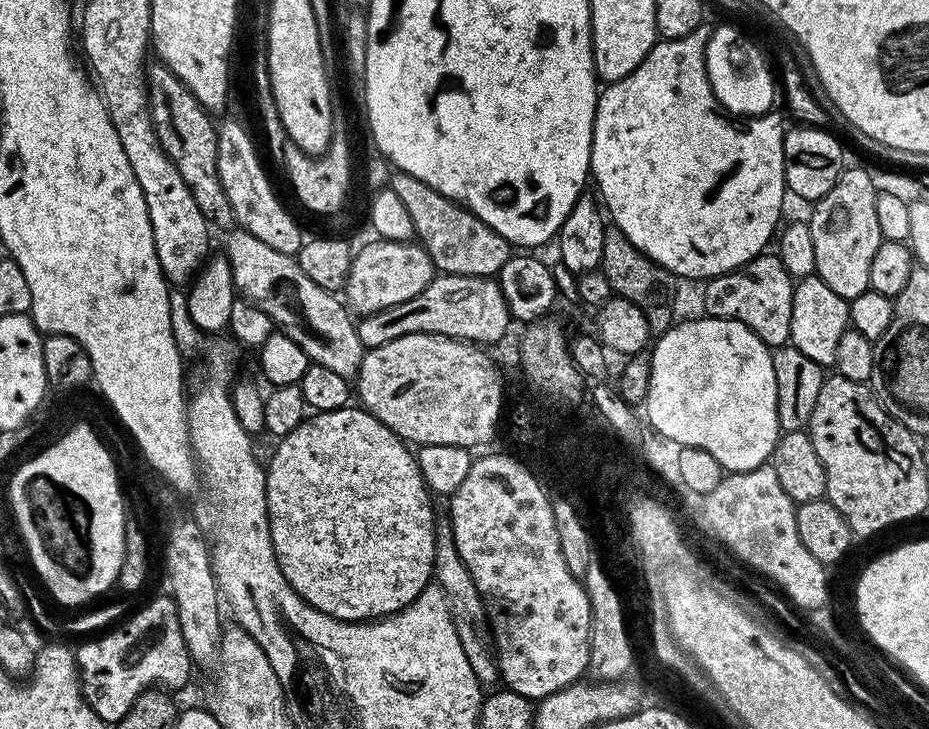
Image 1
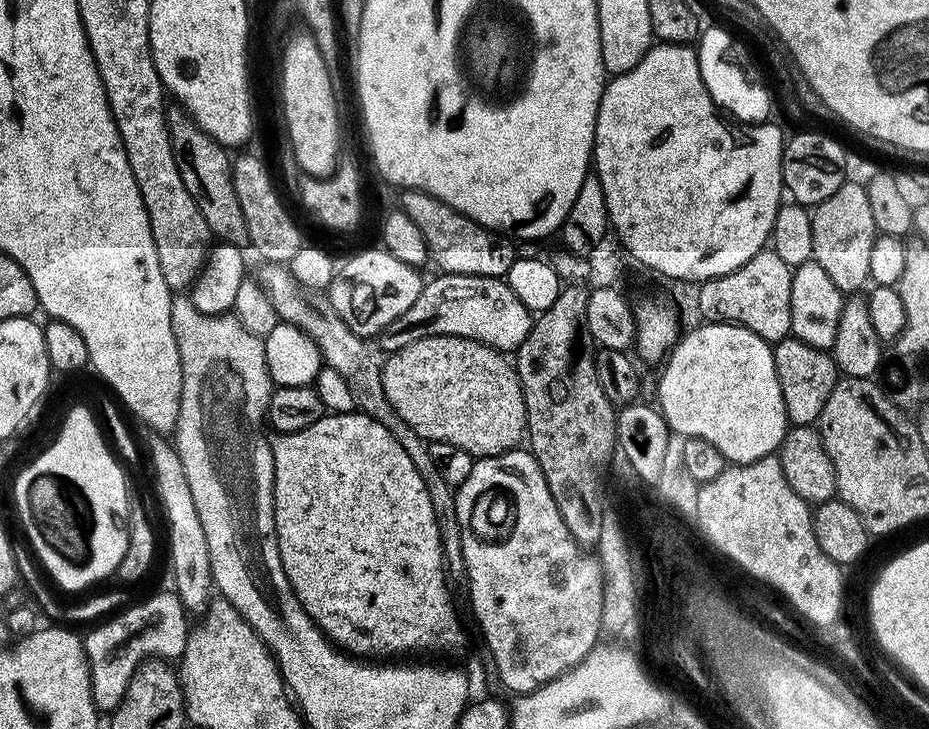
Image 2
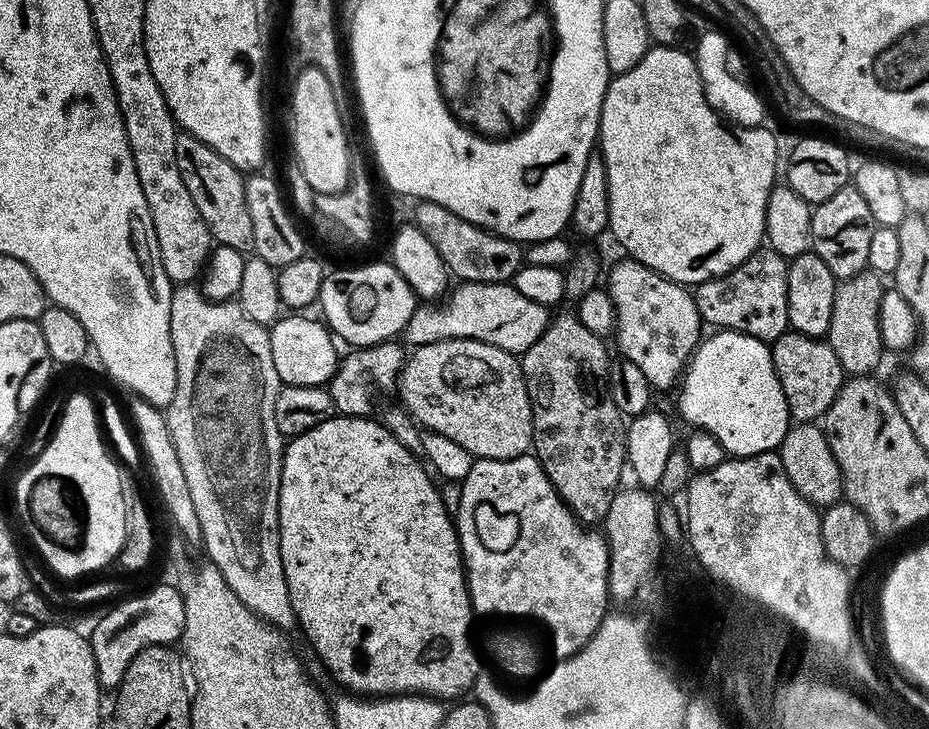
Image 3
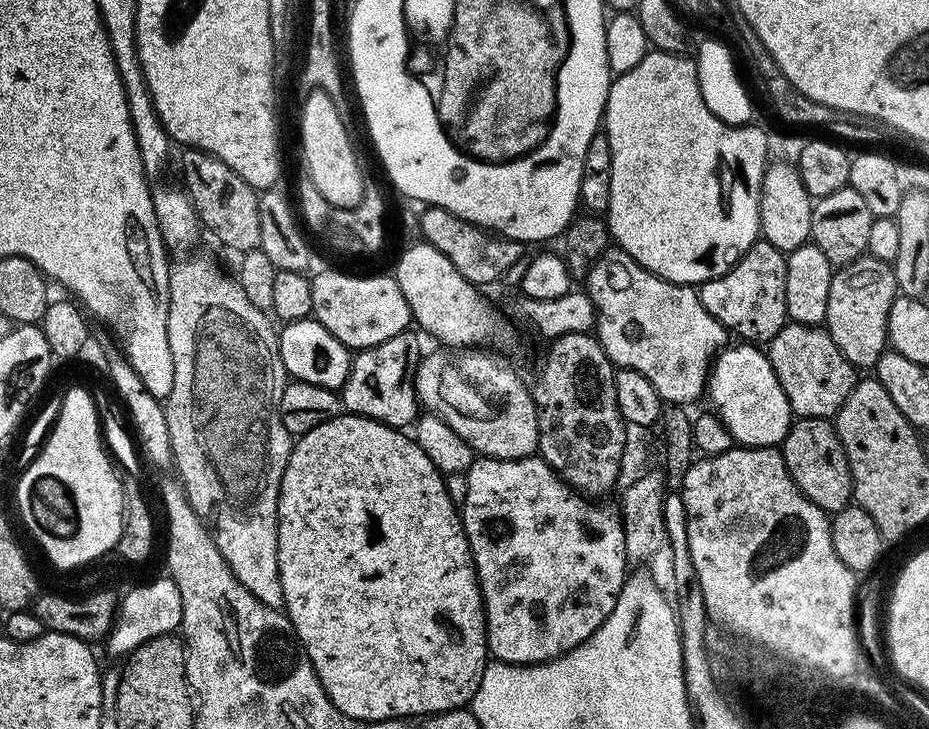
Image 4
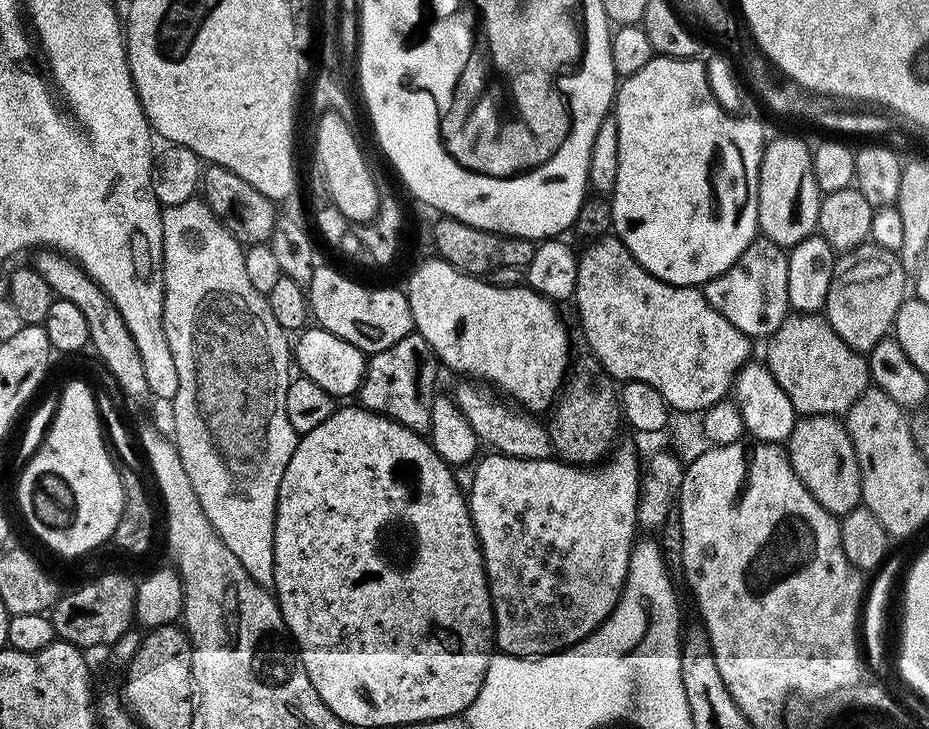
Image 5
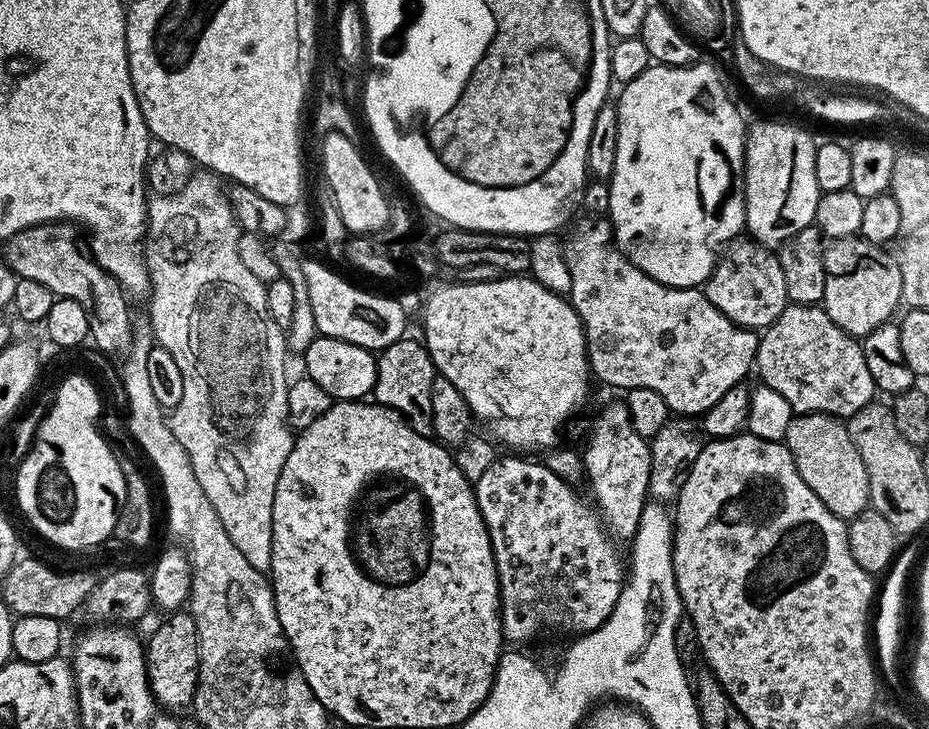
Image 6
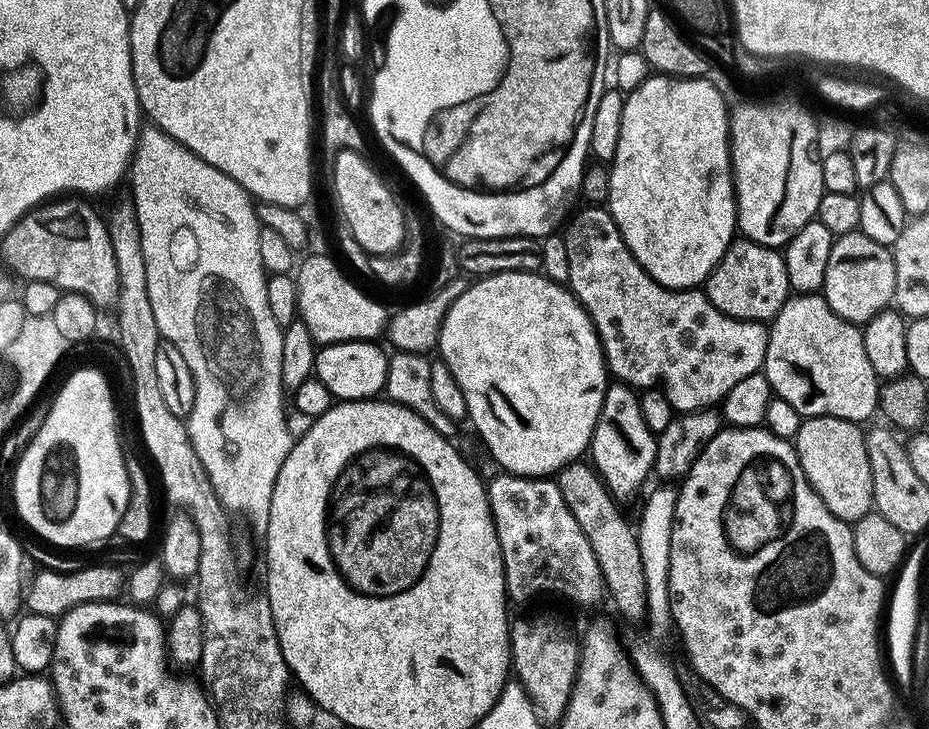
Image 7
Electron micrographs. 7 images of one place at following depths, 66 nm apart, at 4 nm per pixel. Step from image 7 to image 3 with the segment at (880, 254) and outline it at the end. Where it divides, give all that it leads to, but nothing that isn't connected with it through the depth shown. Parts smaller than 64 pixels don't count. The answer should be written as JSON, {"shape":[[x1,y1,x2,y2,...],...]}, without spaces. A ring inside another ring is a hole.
{"shape":[[865,270,843,281,836,289,834,314,830,318,826,342,849,377,875,373,875,368,880,364,880,355,886,352,878,330,878,306,886,291,885,285,880,285,880,280,877,273]]}

